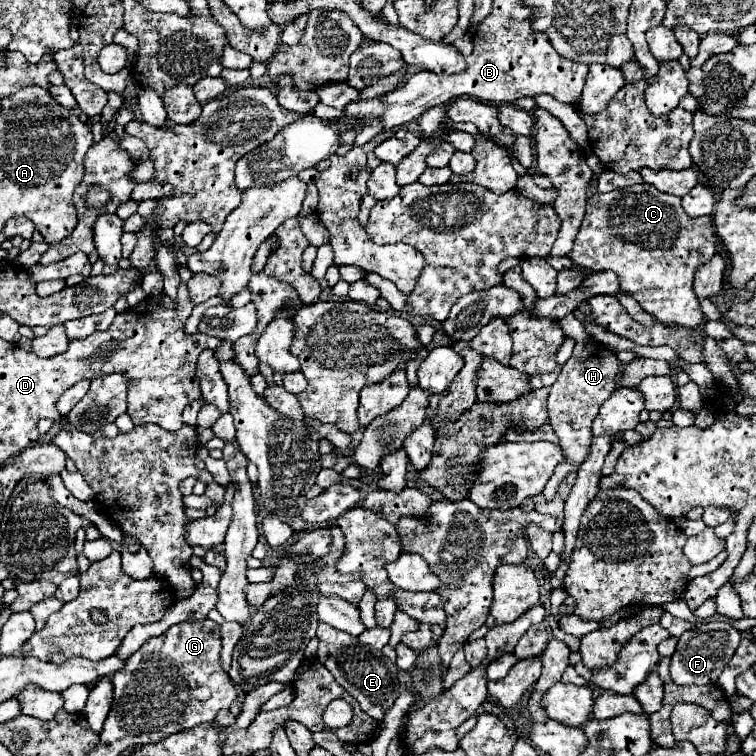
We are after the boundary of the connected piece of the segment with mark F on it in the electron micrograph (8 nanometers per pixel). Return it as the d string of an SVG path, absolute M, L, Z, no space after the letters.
M703 623L687 633L683 633L679 637L675 655L671 657L671 679L677 685L709 685L709 683L717 683L719 675L723 673L723 669L727 667L727 663L731 661L737 645L741 641L741 633L737 629L733 629L729 623Z

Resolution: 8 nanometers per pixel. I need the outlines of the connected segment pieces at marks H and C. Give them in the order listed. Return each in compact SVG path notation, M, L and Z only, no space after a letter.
M567 315L559 321L563 333L571 339L575 339L575 349L571 359L563 365L559 379L555 381L555 385L551 387L547 405L549 405L549 423L553 427L553 431L559 437L559 445L563 447L563 455L565 459L577 459L577 461L567 461L567 463L559 463L555 467L553 477L549 479L543 495L547 499L551 499L555 495L555 489L559 487L559 483L563 481L563 477L573 471L575 467L579 467L587 455L589 455L589 443L591 443L591 423L599 411L599 407L603 405L605 399L609 399L609 395L617 389L617 381L619 381L619 359L617 353L609 347L605 347L603 343L595 341L591 335L587 335L585 327L581 321L575 319L575 315Z
M641 183L621 187L609 193L593 193L589 197L585 219L577 233L569 259L573 261L573 265L585 267L589 271L603 269L615 271L621 289L627 291L635 301L639 301L639 305L659 321L683 327L699 327L705 317L699 307L699 299L693 291L693 275L697 267L707 263L715 253L717 253L717 235L711 217L691 219L683 211L679 197L661 193L649 183Z

